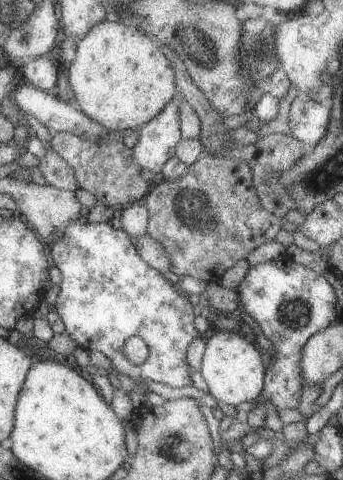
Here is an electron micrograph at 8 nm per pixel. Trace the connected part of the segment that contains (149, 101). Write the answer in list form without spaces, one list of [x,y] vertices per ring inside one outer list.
[[[121,20],[96,22],[85,39],[77,44],[75,59],[69,67],[69,85],[77,107],[89,119],[120,134],[127,129],[139,131],[145,123],[155,119],[178,93],[175,72],[163,46],[148,38],[139,28]]]

